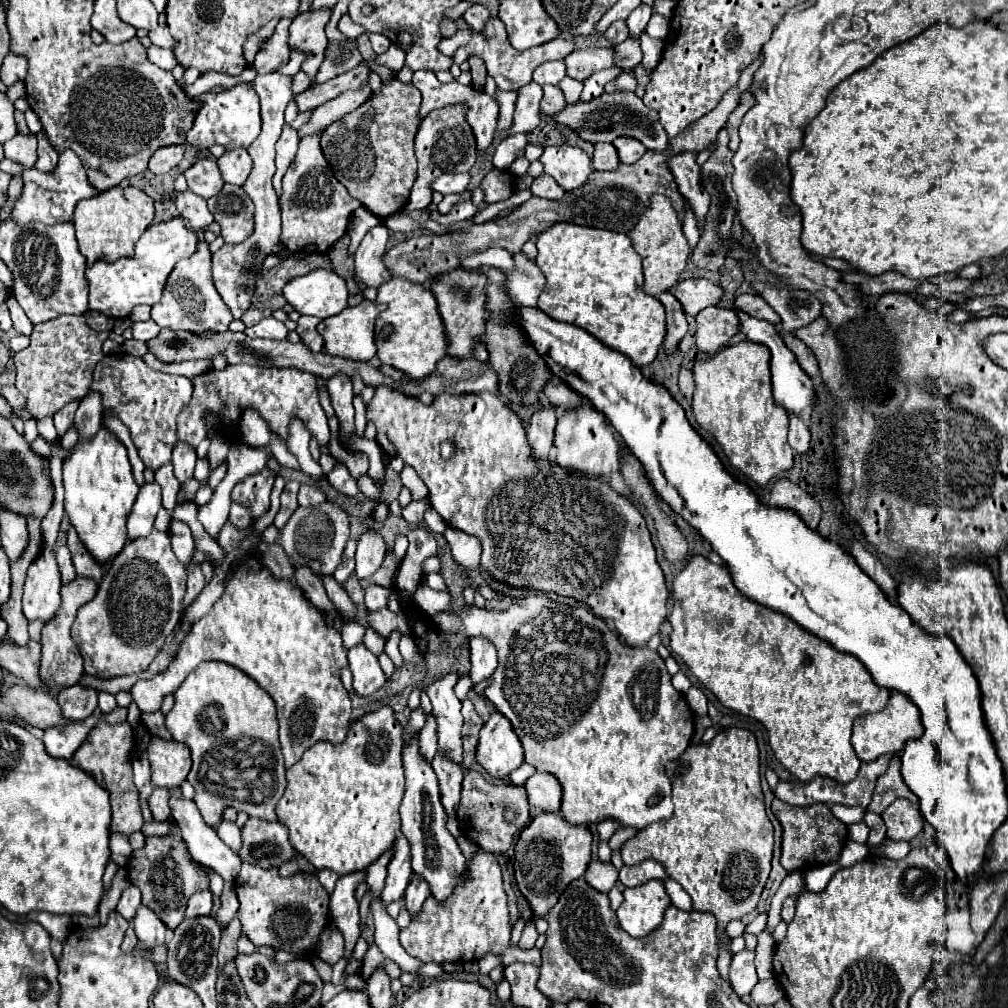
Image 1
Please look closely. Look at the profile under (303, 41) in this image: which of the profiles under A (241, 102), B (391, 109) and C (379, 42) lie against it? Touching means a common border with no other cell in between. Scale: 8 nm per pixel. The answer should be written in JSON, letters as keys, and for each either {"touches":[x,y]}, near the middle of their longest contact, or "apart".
{"A":"apart","B":"apart","C":"apart"}

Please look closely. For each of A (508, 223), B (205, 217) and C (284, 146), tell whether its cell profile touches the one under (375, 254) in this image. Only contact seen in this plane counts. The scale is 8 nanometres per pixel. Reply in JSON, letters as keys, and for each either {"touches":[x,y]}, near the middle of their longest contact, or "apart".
{"A":{"touches":[385,264]},"B":"apart","C":"apart"}

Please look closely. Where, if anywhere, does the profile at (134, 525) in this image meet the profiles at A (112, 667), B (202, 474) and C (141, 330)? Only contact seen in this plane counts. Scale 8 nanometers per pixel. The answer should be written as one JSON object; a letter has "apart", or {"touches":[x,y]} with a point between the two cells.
{"A":{"touches":[141,536]},"B":"apart","C":"apart"}

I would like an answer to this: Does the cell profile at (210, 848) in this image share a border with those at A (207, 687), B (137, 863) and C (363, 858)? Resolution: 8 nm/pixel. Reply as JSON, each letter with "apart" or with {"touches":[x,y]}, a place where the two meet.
{"A":{"touches":[201,815]},"B":{"touches":[187,848]},"C":"apart"}

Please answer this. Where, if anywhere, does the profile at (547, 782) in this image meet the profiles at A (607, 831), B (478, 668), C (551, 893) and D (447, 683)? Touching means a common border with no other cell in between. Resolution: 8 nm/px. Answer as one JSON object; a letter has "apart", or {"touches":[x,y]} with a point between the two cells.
{"A":"apart","B":"apart","C":{"touches":[549,812]},"D":"apart"}

